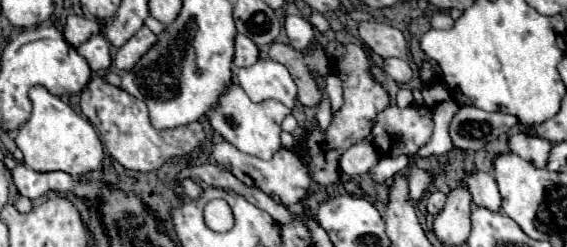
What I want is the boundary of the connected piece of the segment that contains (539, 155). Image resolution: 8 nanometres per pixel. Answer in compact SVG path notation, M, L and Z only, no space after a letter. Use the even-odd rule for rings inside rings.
M517 133L509 139L509 149L523 157L525 161L533 163L537 169L545 169L547 161L549 161L549 151L551 151L551 143L547 139L541 137L529 137L525 133Z

